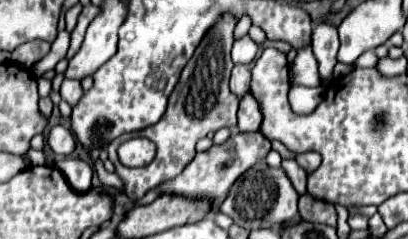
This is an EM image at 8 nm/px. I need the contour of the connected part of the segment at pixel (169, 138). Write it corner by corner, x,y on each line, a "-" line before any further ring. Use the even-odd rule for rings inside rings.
221,18
219,26
209,30
207,38
203,38
203,42
197,46
193,58
183,68
179,84
175,86
175,90
169,98
167,112
155,126
149,126
147,130
139,130
137,134
135,132
123,134
107,146
109,160
115,164
115,174
121,178
123,190
131,200
143,198
143,194
147,190
151,190
151,186
159,186
159,182
163,182
163,178
171,178
171,174
179,174
179,170
183,170
183,166
187,166
187,162
191,162
191,158
195,156
195,144
201,138
205,138
209,132
217,132
223,126
229,126
229,128
235,126
239,100
229,92
229,76
231,76
231,68
233,68
231,46
233,46
235,24
237,24
235,18
-
136,136
145,136
151,142
155,142
157,154
155,154
153,162
147,166
127,168
127,166
119,164
117,148
121,142

